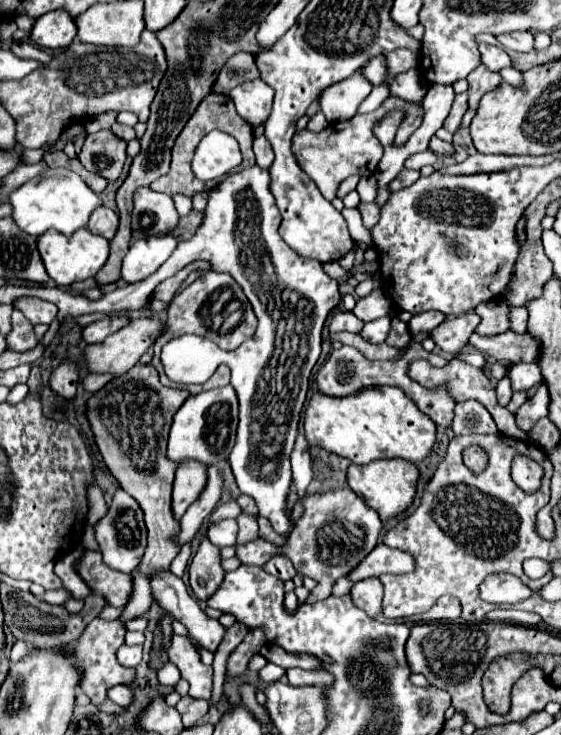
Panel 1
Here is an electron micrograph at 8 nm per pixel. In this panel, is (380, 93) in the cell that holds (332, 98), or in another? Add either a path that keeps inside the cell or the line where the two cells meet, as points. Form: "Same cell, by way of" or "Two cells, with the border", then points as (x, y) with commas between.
Two cells, with the border (358, 114), (358, 108), (361, 106), (361, 103), (369, 96), (369, 93), (371, 93), (371, 91), (374, 89), (374, 86)

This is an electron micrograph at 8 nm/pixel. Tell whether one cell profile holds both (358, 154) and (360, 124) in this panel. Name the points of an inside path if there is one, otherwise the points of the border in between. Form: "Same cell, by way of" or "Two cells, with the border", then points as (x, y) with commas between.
Same cell, by way of (362, 139)

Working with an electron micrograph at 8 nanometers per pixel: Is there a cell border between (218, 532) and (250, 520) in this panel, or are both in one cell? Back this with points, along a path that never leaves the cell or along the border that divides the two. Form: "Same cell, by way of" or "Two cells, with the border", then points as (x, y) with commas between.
Two cells, with the border (236, 519), (238, 524), (236, 546)

